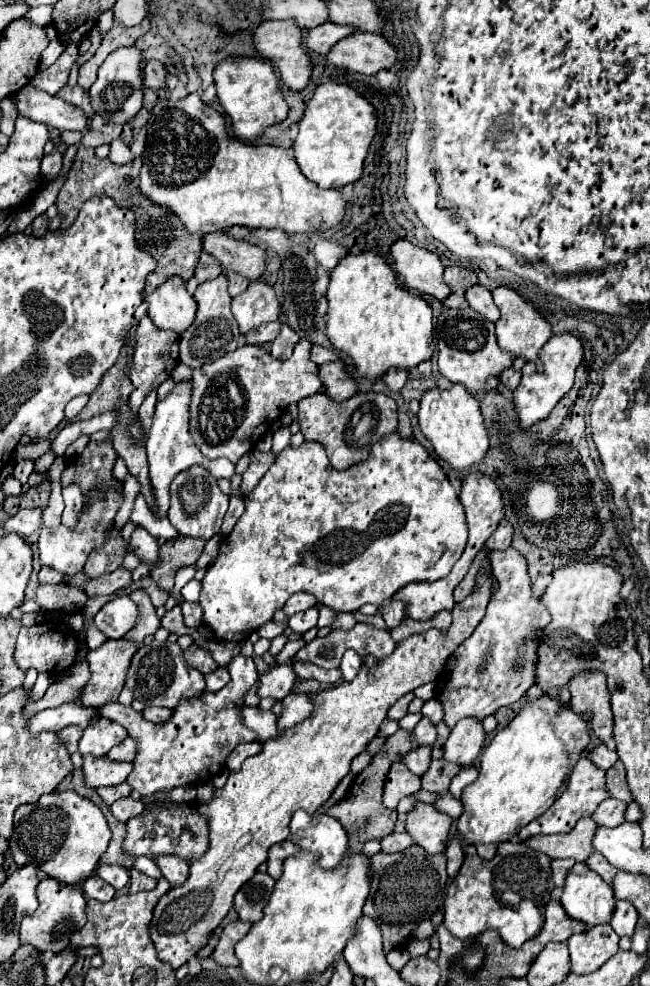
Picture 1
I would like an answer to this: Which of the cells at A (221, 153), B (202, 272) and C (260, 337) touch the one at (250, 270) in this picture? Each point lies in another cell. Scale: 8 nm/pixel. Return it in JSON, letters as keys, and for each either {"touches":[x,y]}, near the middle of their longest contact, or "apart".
{"A":{"touches":[214,231]},"B":{"touches":[216,258]},"C":"apart"}

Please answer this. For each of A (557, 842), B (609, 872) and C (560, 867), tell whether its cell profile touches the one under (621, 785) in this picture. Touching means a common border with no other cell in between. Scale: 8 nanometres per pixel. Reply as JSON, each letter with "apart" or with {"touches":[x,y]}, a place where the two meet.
{"A":"apart","B":"apart","C":"apart"}

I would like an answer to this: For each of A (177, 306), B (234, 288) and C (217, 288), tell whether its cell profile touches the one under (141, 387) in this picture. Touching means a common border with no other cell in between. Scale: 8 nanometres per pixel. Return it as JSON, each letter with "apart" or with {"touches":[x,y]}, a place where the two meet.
{"A":{"touches":[160,327]},"B":"apart","C":{"touches":[178,347]}}

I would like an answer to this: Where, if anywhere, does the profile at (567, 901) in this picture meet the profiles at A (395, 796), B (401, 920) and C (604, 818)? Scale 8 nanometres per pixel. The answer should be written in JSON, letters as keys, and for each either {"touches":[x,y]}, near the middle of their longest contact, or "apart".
{"A":"apart","B":"apart","C":"apart"}

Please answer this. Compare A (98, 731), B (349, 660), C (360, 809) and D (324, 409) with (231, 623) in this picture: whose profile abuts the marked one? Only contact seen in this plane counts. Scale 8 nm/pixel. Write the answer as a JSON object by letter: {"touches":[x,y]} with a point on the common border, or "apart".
{"A":"apart","B":"apart","C":"apart","D":{"touches":[354,463]}}

